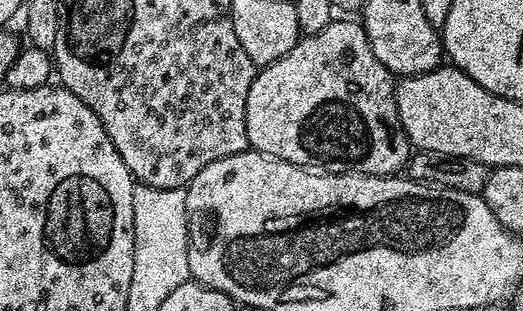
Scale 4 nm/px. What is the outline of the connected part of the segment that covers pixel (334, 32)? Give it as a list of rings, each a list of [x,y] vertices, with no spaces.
[[[334,18],[326,30],[318,30],[313,36],[301,35],[290,54],[278,58],[278,62],[263,65],[257,71],[246,98],[249,145],[257,152],[277,156],[299,168],[323,173],[395,176],[407,165],[410,155],[408,136],[400,129],[396,110],[396,86],[392,71],[374,58],[363,23],[356,18]]]

